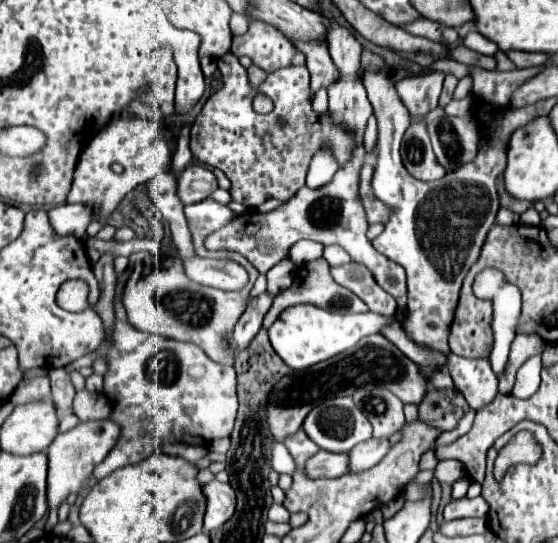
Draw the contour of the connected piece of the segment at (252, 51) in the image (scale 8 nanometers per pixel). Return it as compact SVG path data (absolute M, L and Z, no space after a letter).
M264 21L250 23L244 35L234 37L232 53L236 57L242 57L242 55L250 57L252 63L264 69L266 73L282 67L306 63L306 57L302 55L302 51L296 51L292 41L288 41L276 27Z

